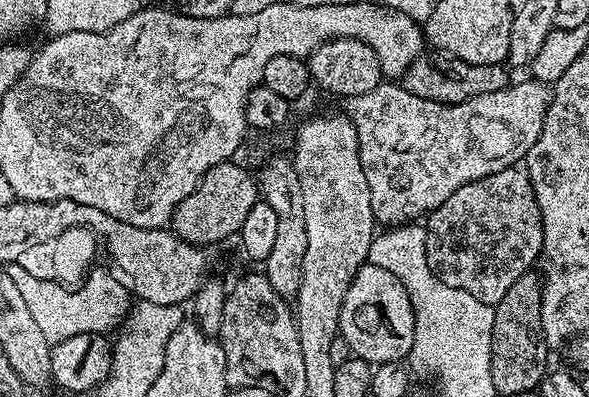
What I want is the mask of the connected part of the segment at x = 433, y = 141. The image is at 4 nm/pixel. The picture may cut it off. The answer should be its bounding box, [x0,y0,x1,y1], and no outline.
[346,77,552,225]

